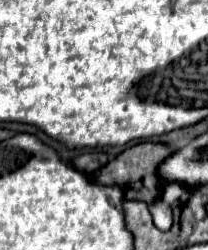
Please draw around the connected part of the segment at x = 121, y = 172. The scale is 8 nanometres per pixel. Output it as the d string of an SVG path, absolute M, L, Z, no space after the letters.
M141 142L137 146L127 148L113 160L109 160L103 168L91 174L91 180L103 186L119 186L123 188L123 198L125 200L143 200L151 202L155 196L161 192L161 180L157 176L157 166L171 154L171 150L163 144L153 144L153 142Z

